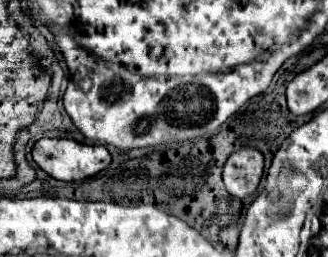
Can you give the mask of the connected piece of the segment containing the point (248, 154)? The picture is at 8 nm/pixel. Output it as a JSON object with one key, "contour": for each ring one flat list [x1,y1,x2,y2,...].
{"contour":[[240,149,232,153,222,173,226,191,236,199,246,199,256,191,262,171,264,171,264,157,260,151]]}

